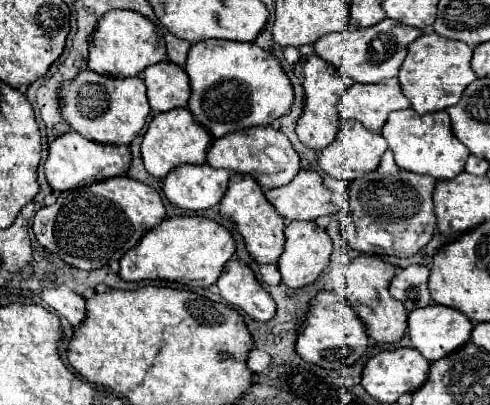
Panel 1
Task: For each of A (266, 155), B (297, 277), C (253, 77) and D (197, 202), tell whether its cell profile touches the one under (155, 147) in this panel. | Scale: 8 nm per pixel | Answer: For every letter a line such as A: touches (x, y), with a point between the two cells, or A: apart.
A: touches (208, 150)
B: apart
C: touches (199, 122)
D: touches (184, 164)

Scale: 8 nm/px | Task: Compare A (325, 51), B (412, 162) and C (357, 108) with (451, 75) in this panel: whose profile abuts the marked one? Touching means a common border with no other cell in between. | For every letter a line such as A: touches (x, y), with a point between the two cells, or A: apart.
A: touches (407, 52)
B: touches (426, 112)
C: touches (403, 92)

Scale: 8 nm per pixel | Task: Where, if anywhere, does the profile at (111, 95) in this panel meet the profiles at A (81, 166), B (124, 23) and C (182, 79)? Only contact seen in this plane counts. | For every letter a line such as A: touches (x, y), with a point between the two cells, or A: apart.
A: touches (95, 140)
B: touches (111, 75)
C: touches (146, 93)

